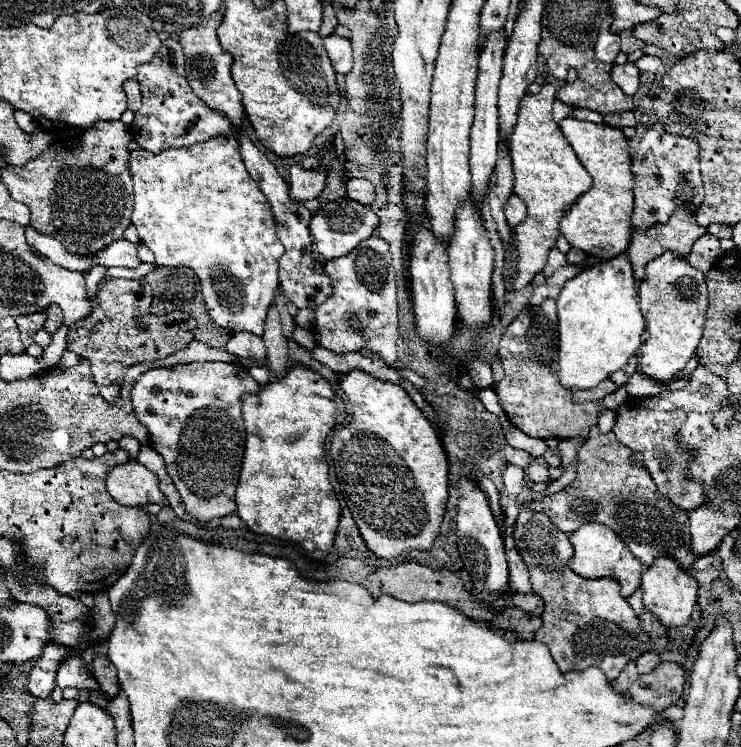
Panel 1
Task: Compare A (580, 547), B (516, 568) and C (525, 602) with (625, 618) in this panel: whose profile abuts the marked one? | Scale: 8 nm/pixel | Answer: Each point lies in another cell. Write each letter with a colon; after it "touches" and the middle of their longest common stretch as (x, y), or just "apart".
A: touches (588, 577)
B: touches (526, 564)
C: touches (542, 598)

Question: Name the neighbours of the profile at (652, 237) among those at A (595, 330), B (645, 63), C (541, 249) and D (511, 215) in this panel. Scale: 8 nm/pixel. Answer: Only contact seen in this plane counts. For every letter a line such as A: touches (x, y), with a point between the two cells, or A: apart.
A: touches (632, 267)
B: apart
C: apart
D: apart

